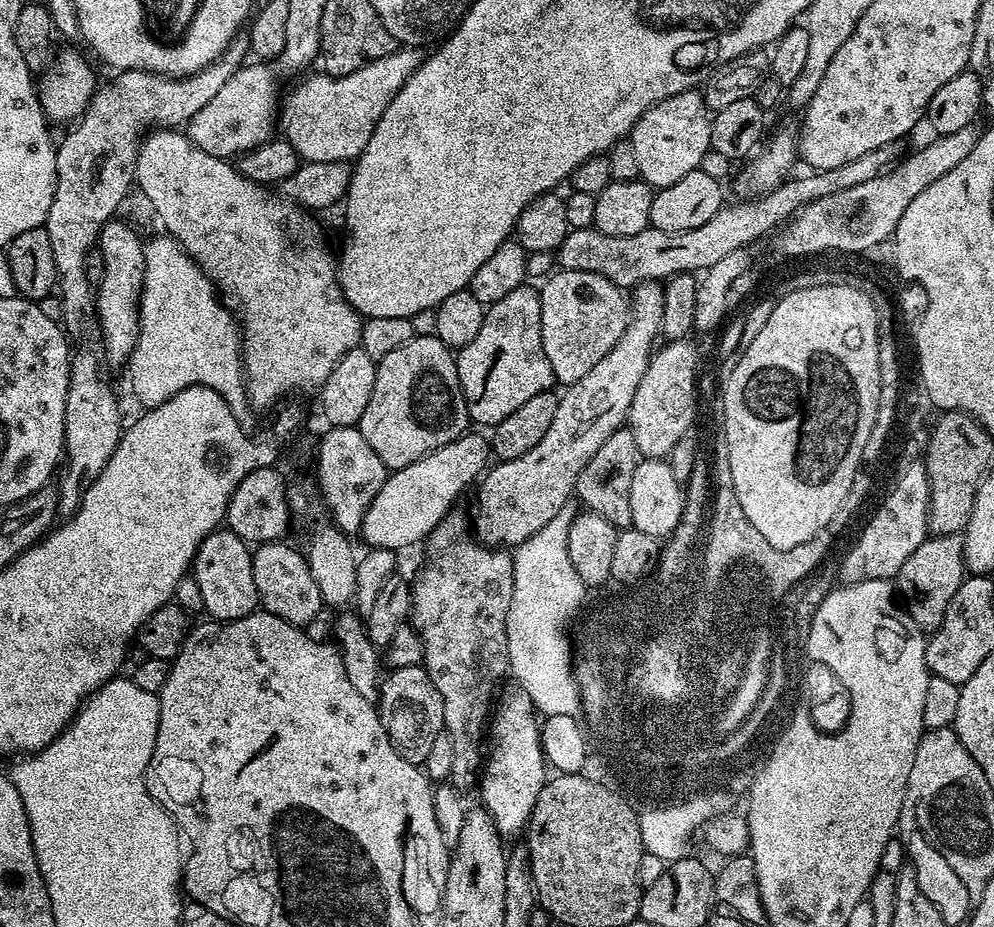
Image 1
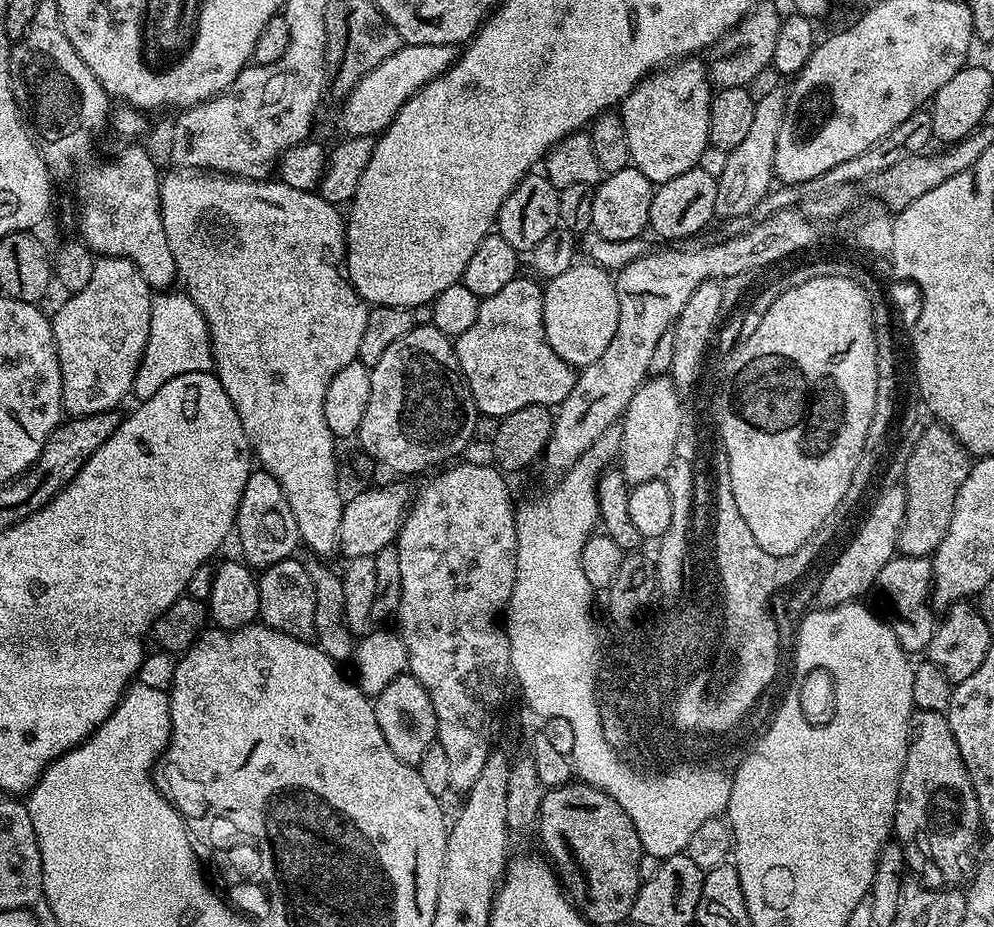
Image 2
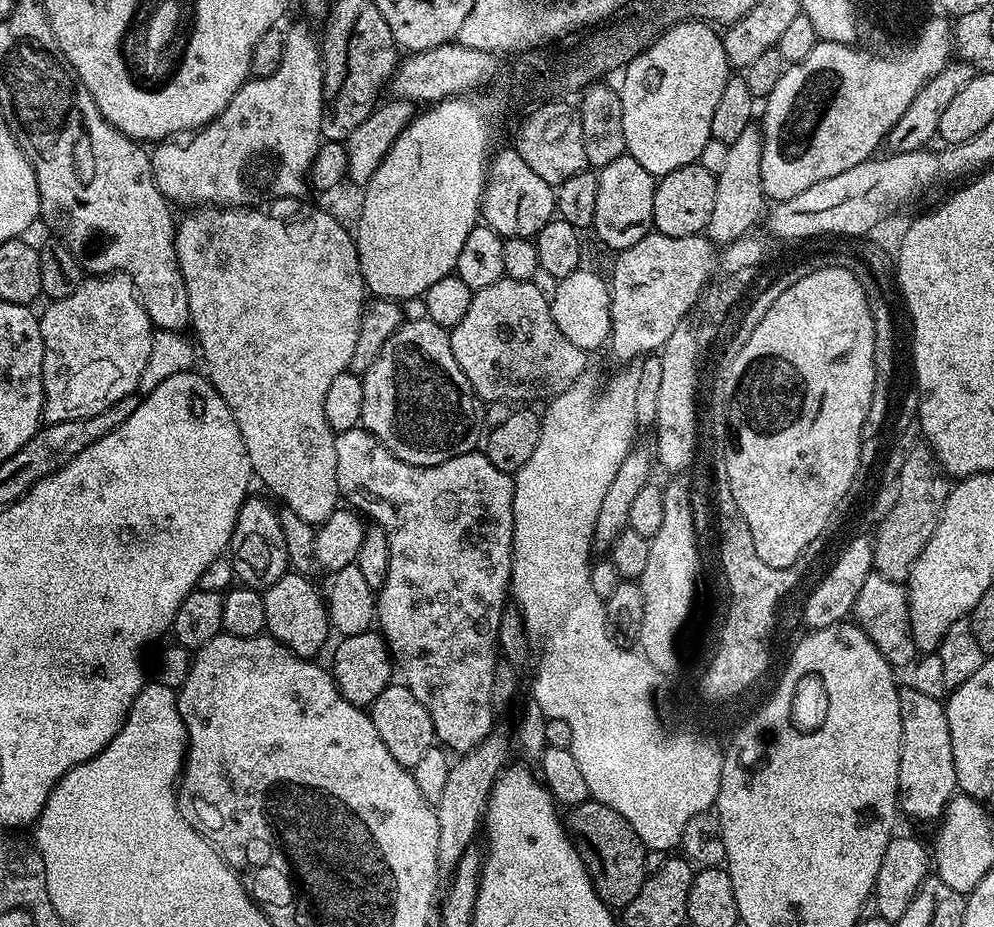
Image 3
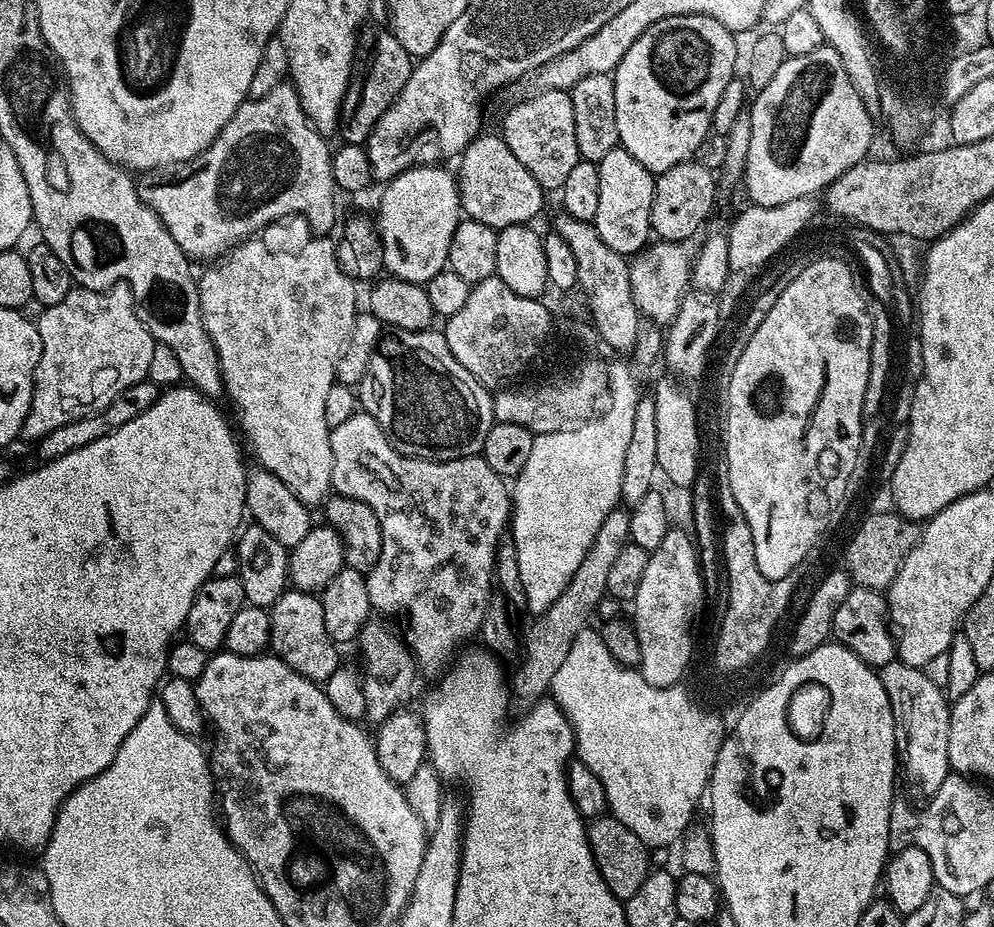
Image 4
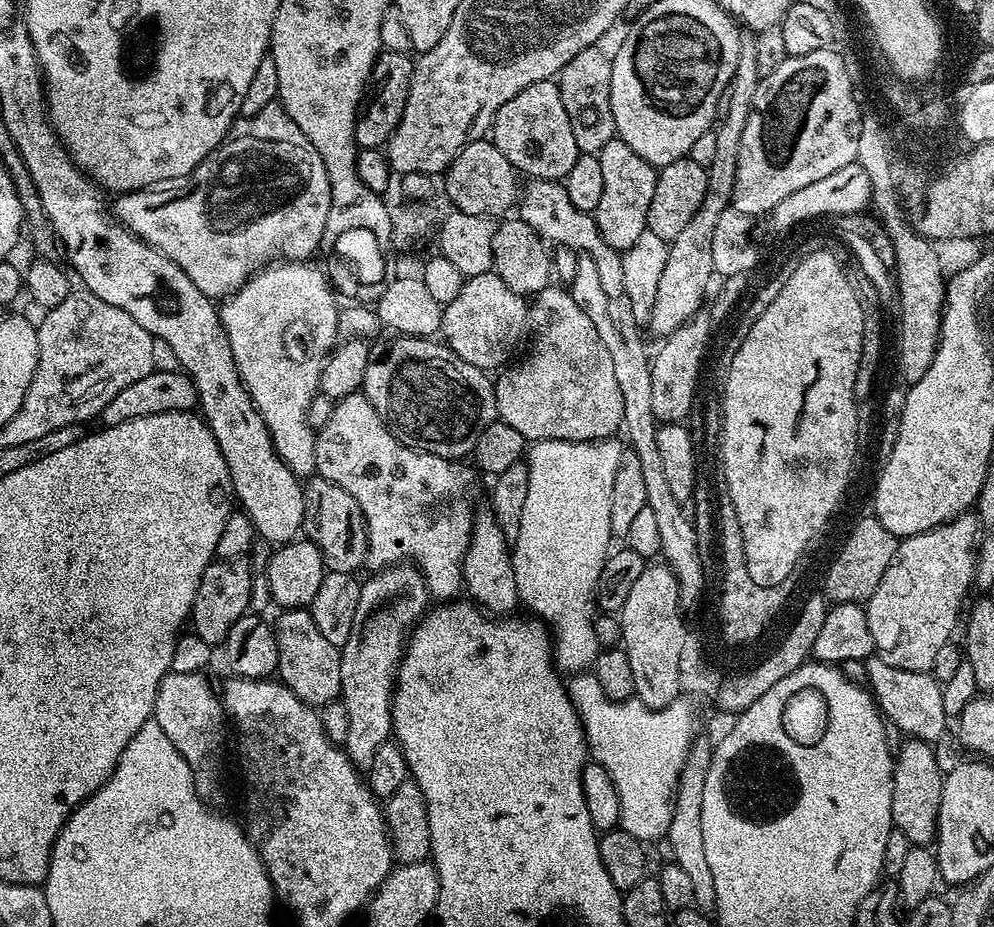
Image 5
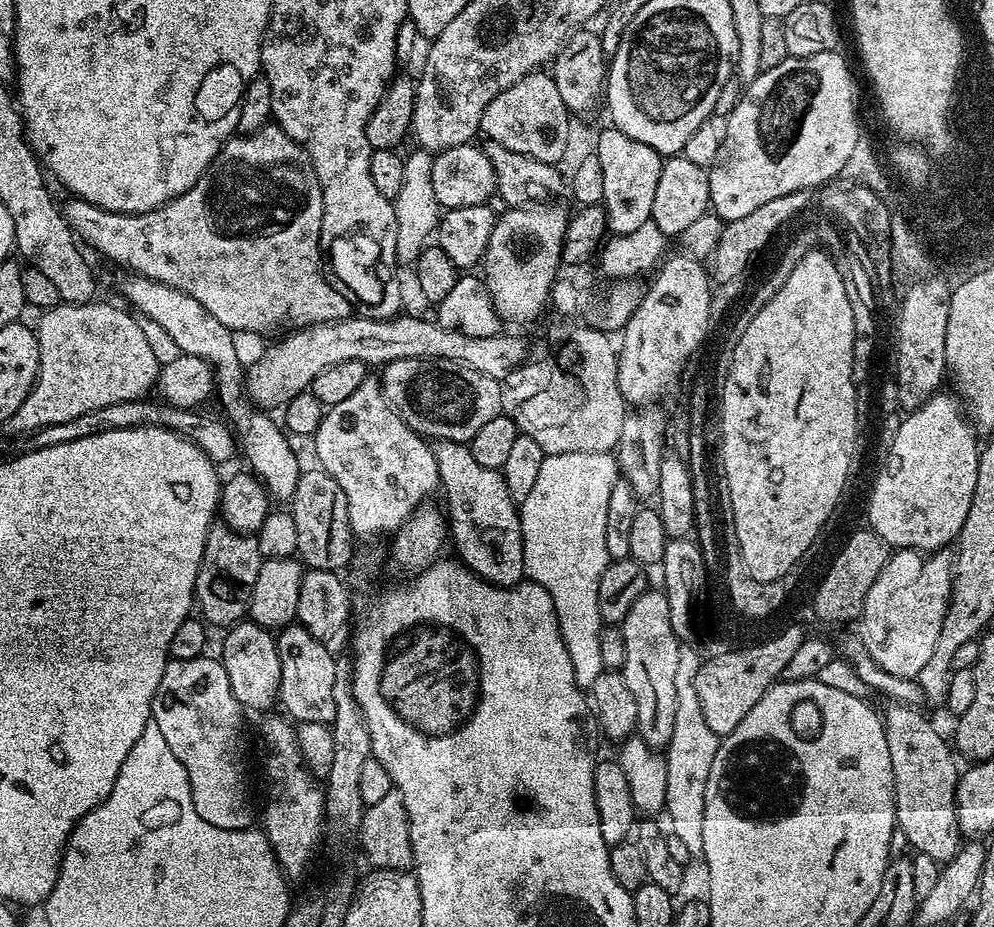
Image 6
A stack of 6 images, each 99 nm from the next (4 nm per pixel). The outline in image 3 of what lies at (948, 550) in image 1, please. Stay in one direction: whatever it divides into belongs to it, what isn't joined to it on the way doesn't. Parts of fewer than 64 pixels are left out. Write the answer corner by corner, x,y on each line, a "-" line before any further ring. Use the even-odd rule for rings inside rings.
873,570
866,578
862,590
858,590
858,598
854,602
851,615
854,623
864,631
866,638
870,638
870,642
874,642
874,646
888,664
908,666
917,659
918,653
910,630
908,590
901,581
891,580

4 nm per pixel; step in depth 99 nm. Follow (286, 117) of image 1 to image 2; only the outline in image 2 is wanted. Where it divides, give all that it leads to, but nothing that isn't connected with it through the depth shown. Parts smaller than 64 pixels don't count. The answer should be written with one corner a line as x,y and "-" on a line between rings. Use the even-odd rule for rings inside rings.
404,44
397,52
390,54
382,66
374,66
366,78
354,86
354,90
343,97
340,108
340,128
345,137
375,137
384,131
388,124
406,106
414,94
438,78
446,69
451,68
457,59
458,52
451,44

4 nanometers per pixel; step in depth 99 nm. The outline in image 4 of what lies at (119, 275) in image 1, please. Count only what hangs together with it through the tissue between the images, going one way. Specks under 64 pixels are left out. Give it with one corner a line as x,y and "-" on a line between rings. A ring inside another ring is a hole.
123,282
113,284
102,292
73,287
62,302
45,308
39,320
35,321
35,326
42,338
42,358
38,358
30,410
22,422
19,435
21,441
38,442
50,434
50,430
58,430
58,426
66,426
83,416
101,412
110,406
110,402
114,402
114,398
118,398
118,394
122,394
122,390
126,390
126,386
134,386
134,382
148,379
150,357
154,355
158,342
138,318
132,303
132,290

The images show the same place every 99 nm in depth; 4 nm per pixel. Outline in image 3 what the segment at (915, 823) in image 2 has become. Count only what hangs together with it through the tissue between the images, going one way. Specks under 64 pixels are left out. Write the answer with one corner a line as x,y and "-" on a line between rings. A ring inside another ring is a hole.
910,686
900,688
900,717
902,718
902,742
898,766
898,808
912,820
939,821
944,809
957,795
954,774
954,754
950,746
950,726
940,700
922,694

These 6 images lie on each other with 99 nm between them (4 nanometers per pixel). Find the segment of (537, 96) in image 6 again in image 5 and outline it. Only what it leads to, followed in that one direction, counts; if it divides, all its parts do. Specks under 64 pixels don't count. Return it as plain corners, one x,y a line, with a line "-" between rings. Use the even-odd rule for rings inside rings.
555,79
543,80
534,86
526,86
506,106
494,114
490,139
516,168
517,173
535,180
563,181
580,156
578,142
574,142
574,129
570,126
570,114
562,106
560,85

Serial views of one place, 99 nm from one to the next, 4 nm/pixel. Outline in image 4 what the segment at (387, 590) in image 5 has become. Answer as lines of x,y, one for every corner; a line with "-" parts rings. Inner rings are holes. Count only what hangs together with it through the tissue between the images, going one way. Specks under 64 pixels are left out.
372,618
360,631
358,645
360,656
364,659
364,672
362,668
362,683
364,685
365,713
367,719
379,722
397,711
400,704
408,696
412,683
416,680
418,665
415,656
408,648
407,639
403,635
396,636
395,623
384,618

